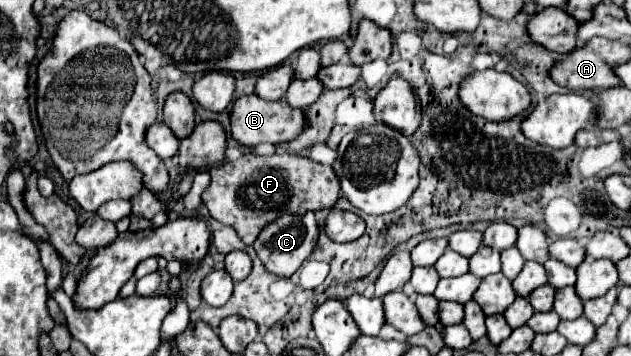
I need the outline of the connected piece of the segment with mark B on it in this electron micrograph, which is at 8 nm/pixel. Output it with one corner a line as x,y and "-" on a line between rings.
256,94
242,96
234,102
232,112
230,112
230,134
236,142
244,146
256,146
260,142
270,142
270,144
282,144
292,138
296,138
304,128
304,114
298,108
290,108
284,100
276,102
266,102
258,98

